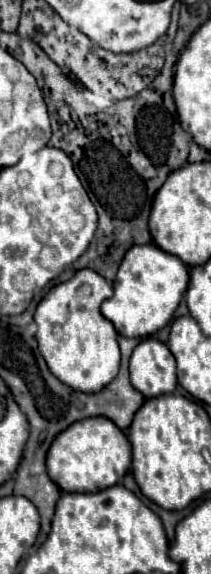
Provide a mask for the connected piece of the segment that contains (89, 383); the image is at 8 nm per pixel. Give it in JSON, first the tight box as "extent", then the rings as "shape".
{"extent":[34,270,120,394],"shape":[[[80,270],[76,276],[48,292],[38,304],[34,322],[38,326],[38,350],[50,372],[66,386],[84,394],[98,394],[118,374],[120,348],[118,332],[100,314],[104,300],[112,296],[112,286],[94,270]]]}

